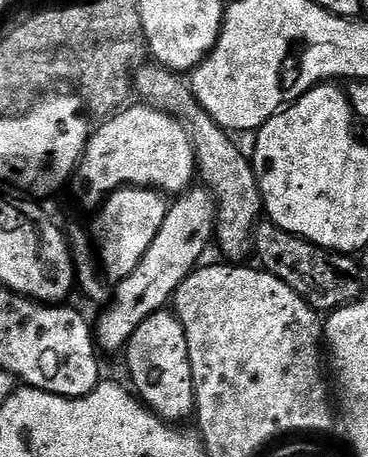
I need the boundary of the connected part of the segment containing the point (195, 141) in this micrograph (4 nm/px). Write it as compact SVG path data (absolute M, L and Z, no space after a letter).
M143 63L132 74L132 89L137 96L138 93L142 96L139 98L145 104L173 114L185 129L190 130L197 172L201 180L202 177L206 180L203 181L205 188L214 194L216 245L222 248L222 253L226 256L223 258L234 263L245 262L246 256L251 256L254 231L264 213L260 187L254 174L254 162L248 156L247 150L245 153L234 142L237 140L227 130L219 127L212 119L212 115L208 115L208 111L204 111L183 74L166 69L157 63Z

